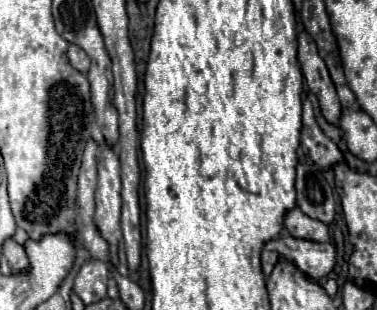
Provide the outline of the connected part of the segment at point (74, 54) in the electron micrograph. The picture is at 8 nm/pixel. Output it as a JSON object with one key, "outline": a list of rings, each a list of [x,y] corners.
{"outline":[[[70,45],[68,47],[68,61],[80,73],[88,73],[88,69],[90,69],[90,59],[88,59],[86,53],[82,53],[82,49],[78,45]]]}

